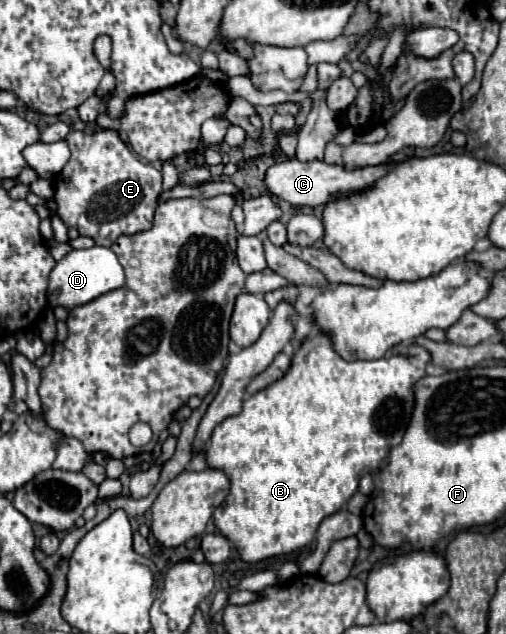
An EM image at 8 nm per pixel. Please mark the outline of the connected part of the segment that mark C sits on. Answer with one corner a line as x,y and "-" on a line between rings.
286,159
282,163
274,163
272,167
268,167
262,181
264,181
264,187
268,189
270,195
274,195
274,197
278,197
282,201
288,201
290,205
316,207
316,205
324,205
326,201
330,201
334,197
334,193
340,193
340,191
348,191
348,193
364,191
374,181
378,181
382,175
386,175
386,171
390,171
390,169
392,167
378,165
378,167
364,167
364,169
346,171
344,167
328,165
324,161
302,163
298,159

